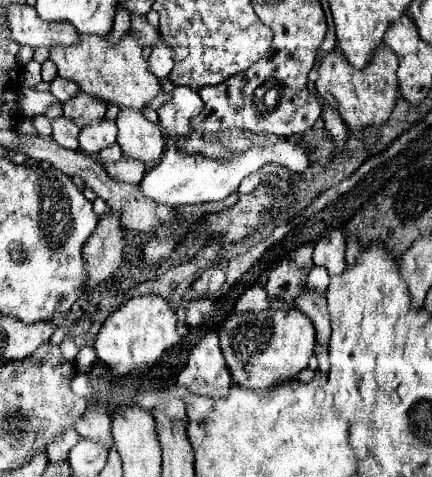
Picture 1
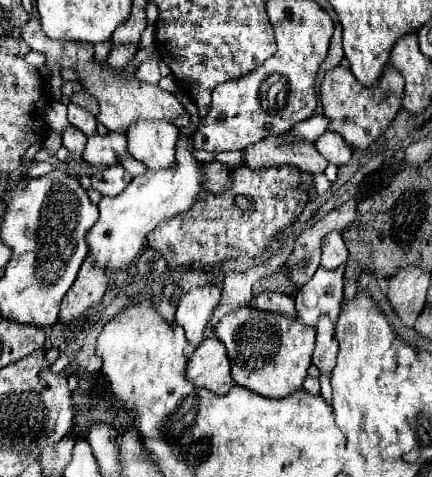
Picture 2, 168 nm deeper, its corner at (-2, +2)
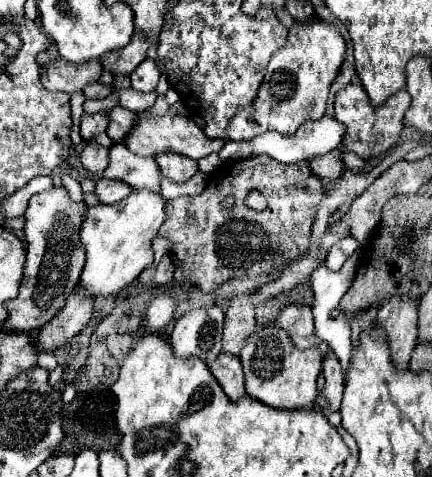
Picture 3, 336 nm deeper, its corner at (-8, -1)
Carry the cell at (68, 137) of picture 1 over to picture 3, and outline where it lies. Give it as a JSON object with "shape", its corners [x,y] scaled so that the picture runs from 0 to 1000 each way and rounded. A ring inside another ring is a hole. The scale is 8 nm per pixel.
{"shape":[[[199,300],[194,317],[185,325],[185,338],[190,338],[194,354],[236,367],[250,346],[250,312],[227,300]]]}

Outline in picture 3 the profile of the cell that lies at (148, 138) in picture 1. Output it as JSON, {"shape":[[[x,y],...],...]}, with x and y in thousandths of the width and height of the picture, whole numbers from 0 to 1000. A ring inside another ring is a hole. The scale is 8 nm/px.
{"shape":[[[366,321],[361,342],[380,371],[398,379],[431,379],[458,358],[458,342],[407,321]]]}

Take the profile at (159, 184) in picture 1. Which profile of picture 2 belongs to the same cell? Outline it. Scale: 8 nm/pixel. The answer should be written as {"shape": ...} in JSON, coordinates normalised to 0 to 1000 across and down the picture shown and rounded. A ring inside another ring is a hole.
{"shape":[[[421,289],[412,298],[407,335],[412,348],[403,356],[366,356],[347,365],[338,361],[333,369],[310,373],[282,407],[264,415],[236,411],[236,419],[227,423],[231,457],[199,491],[199,507],[218,541],[218,558],[236,566],[296,562],[333,524],[343,486],[352,486],[370,465],[444,436],[458,407],[472,398],[472,382],[468,382],[468,356],[440,314],[435,289]]]}

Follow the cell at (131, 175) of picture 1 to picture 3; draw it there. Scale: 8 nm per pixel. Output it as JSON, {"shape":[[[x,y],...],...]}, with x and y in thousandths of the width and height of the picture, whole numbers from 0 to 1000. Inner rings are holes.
{"shape":[[[231,371],[222,379],[222,409],[231,413],[231,426],[273,426],[282,421],[287,413],[296,413],[306,405],[306,396],[282,384],[282,379],[269,379],[269,375],[245,375],[245,371]]]}

